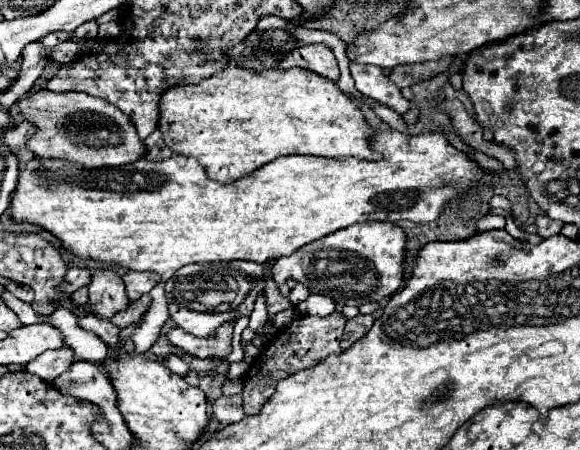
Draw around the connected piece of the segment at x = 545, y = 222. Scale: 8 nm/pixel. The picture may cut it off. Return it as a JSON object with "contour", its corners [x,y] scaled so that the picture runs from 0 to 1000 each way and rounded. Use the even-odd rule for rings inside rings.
{"contour":[[[934,476],[934,480],[924,480],[921,502],[924,502],[924,520],[928,520],[928,524],[948,529],[948,524],[955,524],[955,520],[966,520],[966,511],[969,511],[972,498],[962,493],[962,489],[948,489],[941,476]]]}

